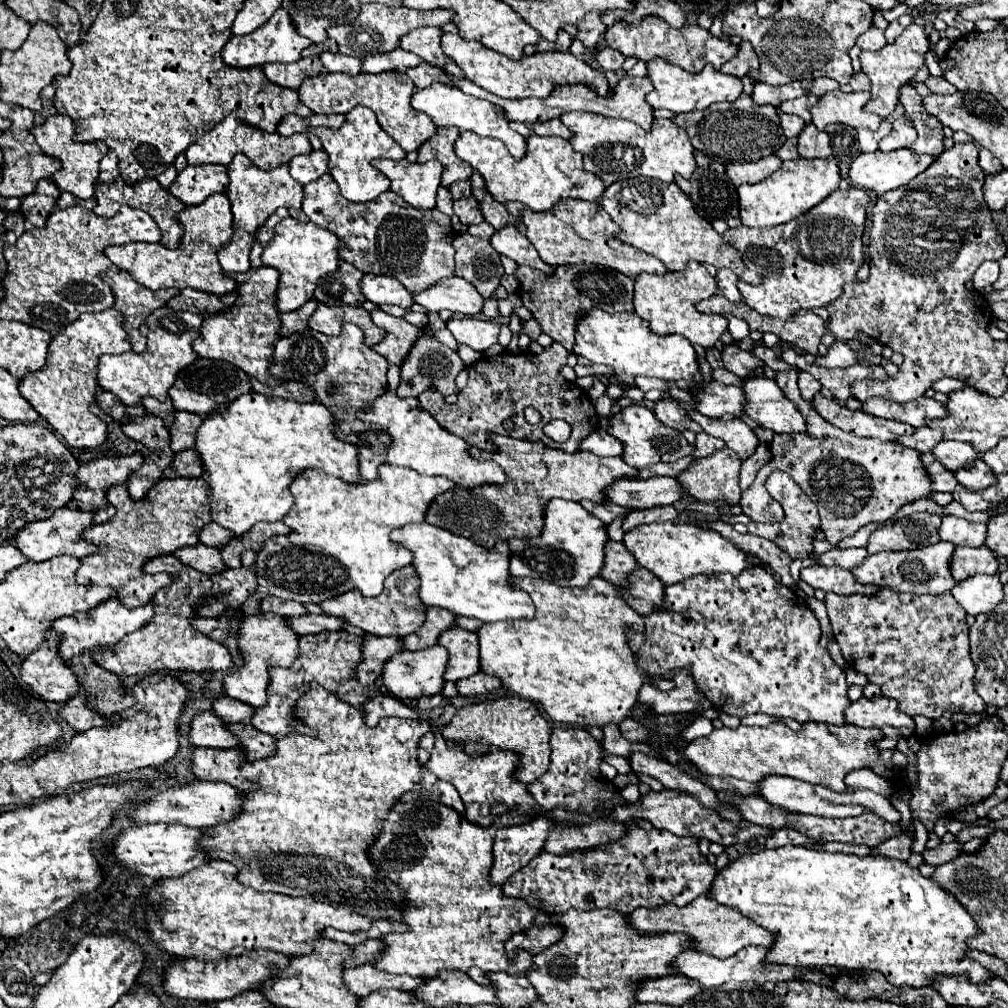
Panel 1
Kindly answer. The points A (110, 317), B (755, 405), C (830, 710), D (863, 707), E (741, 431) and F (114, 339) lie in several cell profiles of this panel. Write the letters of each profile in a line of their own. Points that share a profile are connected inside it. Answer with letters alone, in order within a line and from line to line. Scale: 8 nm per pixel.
A F
B
C
D
E

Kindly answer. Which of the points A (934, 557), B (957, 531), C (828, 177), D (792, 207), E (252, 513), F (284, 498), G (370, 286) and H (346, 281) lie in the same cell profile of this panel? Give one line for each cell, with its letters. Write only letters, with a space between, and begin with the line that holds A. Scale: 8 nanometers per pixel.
A
B
C D
E F
G
H

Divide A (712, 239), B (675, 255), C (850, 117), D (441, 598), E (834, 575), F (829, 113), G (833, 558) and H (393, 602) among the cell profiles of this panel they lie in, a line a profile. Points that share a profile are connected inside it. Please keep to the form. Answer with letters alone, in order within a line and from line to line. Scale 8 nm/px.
A B
C F
D
E
G
H

